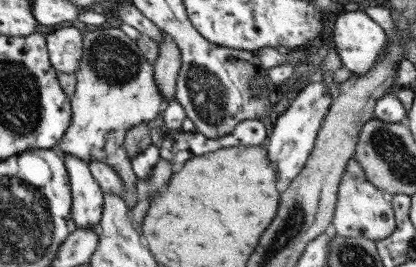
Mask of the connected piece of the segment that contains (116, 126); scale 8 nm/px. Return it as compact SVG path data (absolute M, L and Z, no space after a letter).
M104 26L86 32L82 38L81 67L75 73L77 85L70 98L71 123L55 149L63 156L71 154L87 163L95 160L112 167L125 184L124 201L131 213L140 197L135 193L137 177L123 141L134 125L157 119L166 99L155 81L154 64L145 59L137 42L129 39L119 26Z

